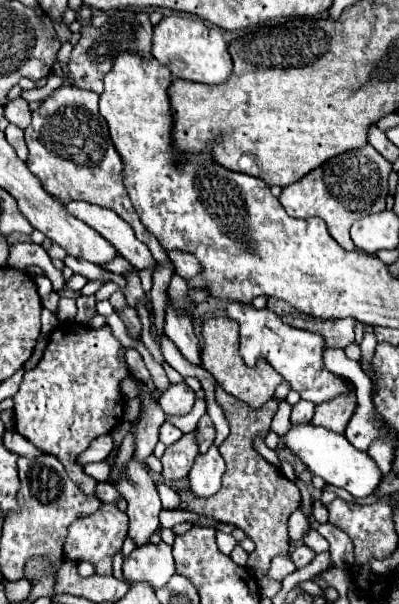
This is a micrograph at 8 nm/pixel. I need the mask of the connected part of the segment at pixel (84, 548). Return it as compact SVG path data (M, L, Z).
M101 504L101 508L95 514L75 520L69 526L69 534L65 540L65 560L91 562L95 566L95 574L113 576L113 556L123 546L123 540L127 536L127 522L127 514L121 512L117 504Z

